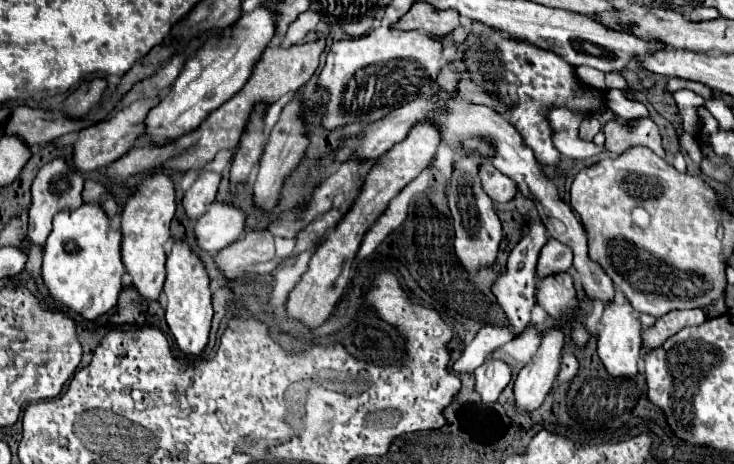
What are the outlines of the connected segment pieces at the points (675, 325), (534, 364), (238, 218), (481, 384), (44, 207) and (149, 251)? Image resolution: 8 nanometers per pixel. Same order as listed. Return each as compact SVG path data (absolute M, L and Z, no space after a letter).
M700 308L690 310L672 310L658 318L650 328L642 332L642 354L648 354L648 350L656 350L662 346L670 336L680 332L686 326L700 326L706 320L706 312Z
M550 330L532 362L518 372L514 380L514 402L518 412L534 412L540 408L560 370L562 346L564 334L560 330Z
M212 204L208 212L194 222L194 238L198 246L206 252L222 250L224 246L232 244L232 240L236 240L242 232L244 232L244 214L232 204Z
M488 360L480 368L476 368L474 390L480 394L482 404L492 404L498 400L500 392L510 382L510 366L500 360Z
M58 158L50 164L42 166L34 184L32 184L32 204L28 210L28 240L36 246L44 246L48 234L52 232L52 218L62 210L76 210L82 204L82 186L84 180L76 168L72 168L66 160Z
M166 174L146 178L136 194L130 194L128 204L122 212L122 262L126 272L132 276L132 286L140 298L156 302L164 278L166 278L166 242L171 239L170 224L176 211L176 196L173 183Z

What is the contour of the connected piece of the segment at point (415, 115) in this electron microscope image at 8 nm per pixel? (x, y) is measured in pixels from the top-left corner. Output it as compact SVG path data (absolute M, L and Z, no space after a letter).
M438 96L434 98L416 98L400 108L394 110L394 114L388 114L388 118L378 120L374 124L370 124L366 128L366 132L362 132L362 140L360 142L348 142L346 146L350 146L352 150L358 150L358 156L362 158L380 158L384 152L392 150L394 144L402 142L408 132L412 130L412 126L420 124L420 122L432 122L438 130L440 130L440 142L458 152L464 154L464 140L470 138L488 138L488 142L492 144L492 156L486 158L486 162L490 162L496 170L500 170L504 176L508 176L510 180L516 182L518 192L522 192L524 196L532 198L536 204L536 210L548 230L548 236L564 242L568 248L572 248L574 252L574 270L578 272L578 278L582 282L582 288L588 296L590 302L600 302L604 306L608 306L614 300L614 284L612 280L604 274L604 270L600 270L600 266L596 266L596 262L592 262L588 258L588 248L586 248L586 238L584 238L584 230L582 230L582 222L576 218L576 214L572 212L572 208L568 204L564 204L556 192L556 186L552 180L548 180L542 174L542 168L536 164L536 158L532 154L532 150L528 150L522 144L520 134L516 134L516 130L512 130L512 126L508 126L508 122L504 122L504 116L500 116L498 112L494 112L488 106L482 104L472 104L472 102L464 102L464 100L440 100Z

